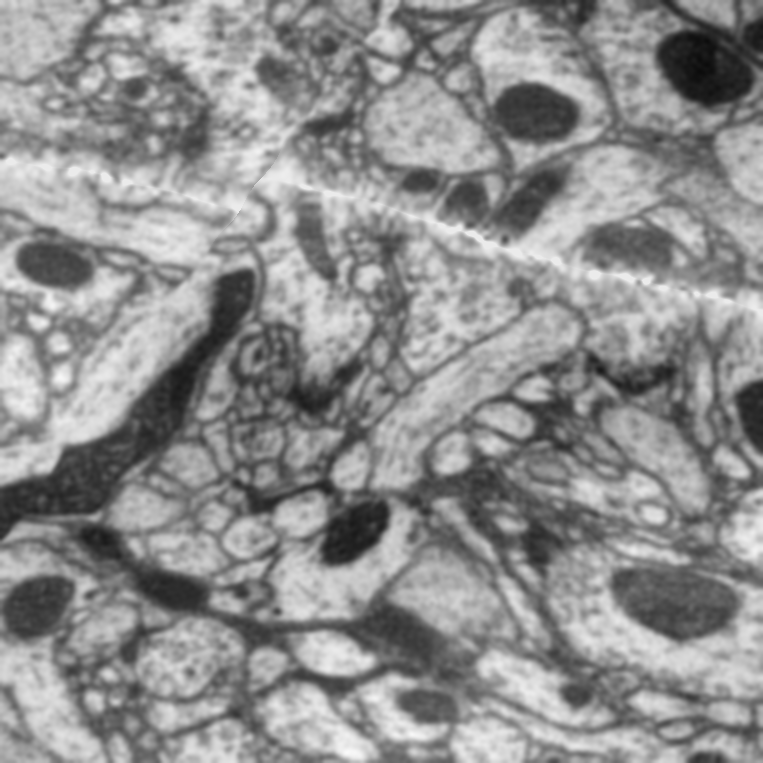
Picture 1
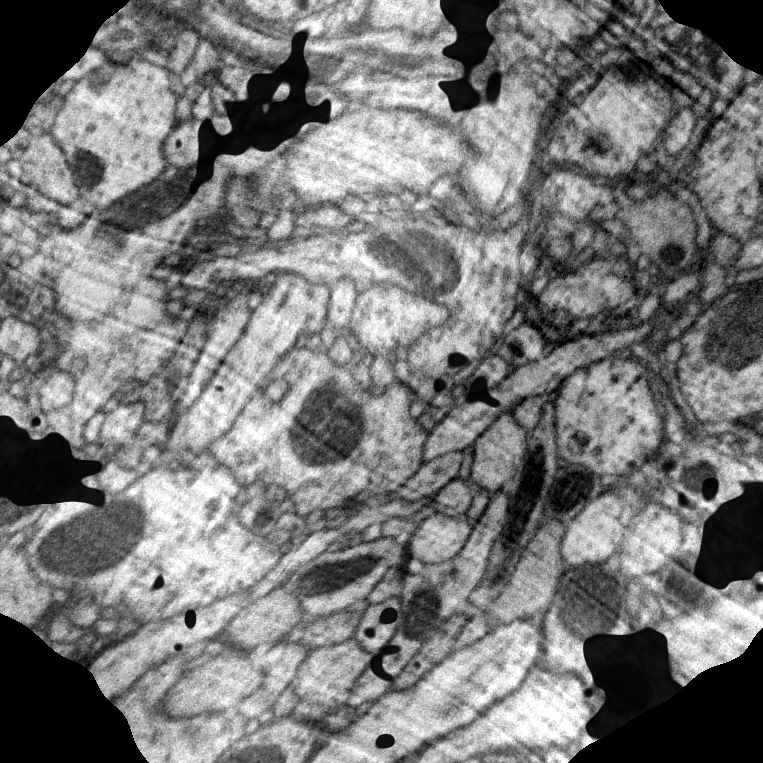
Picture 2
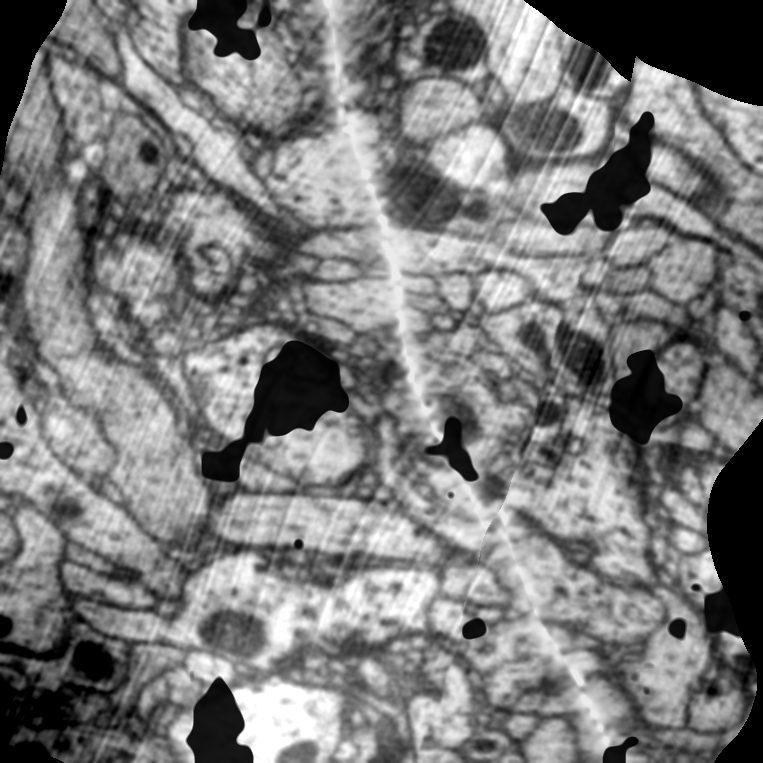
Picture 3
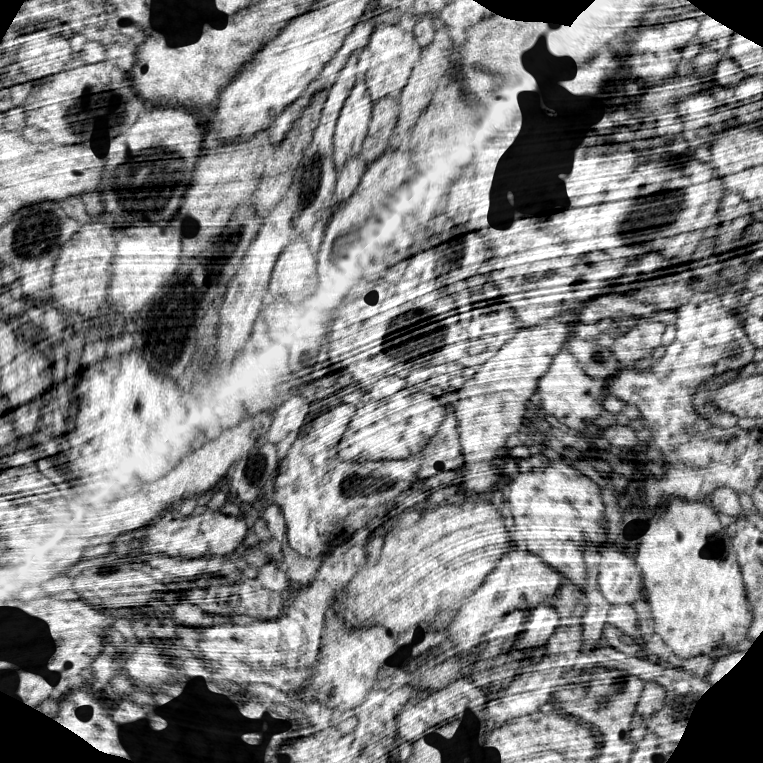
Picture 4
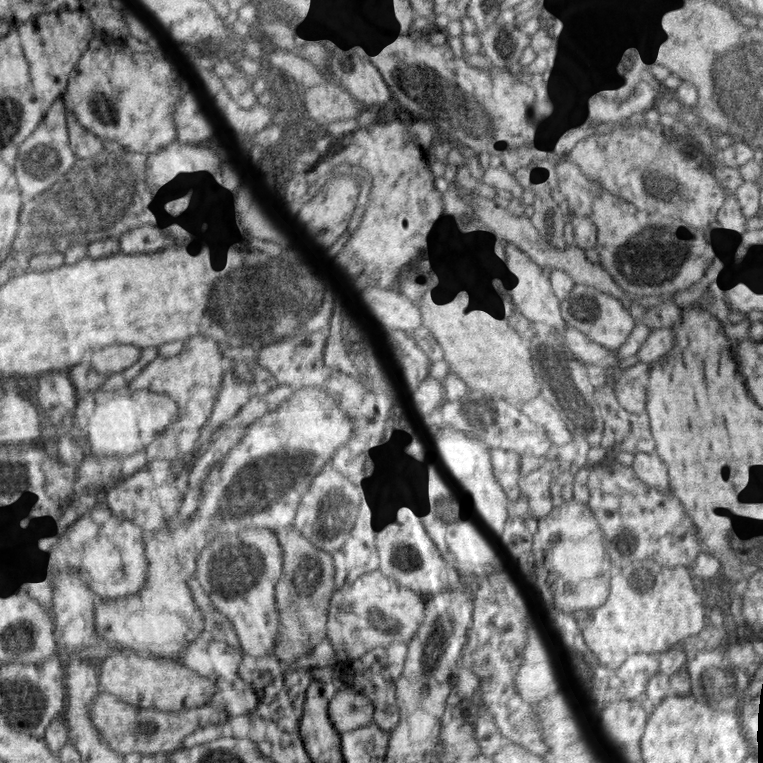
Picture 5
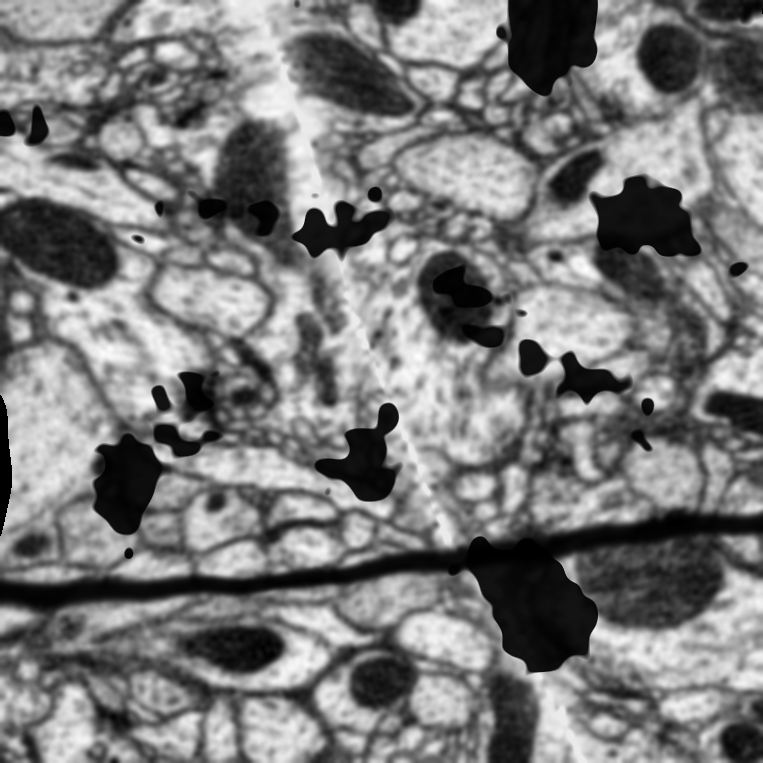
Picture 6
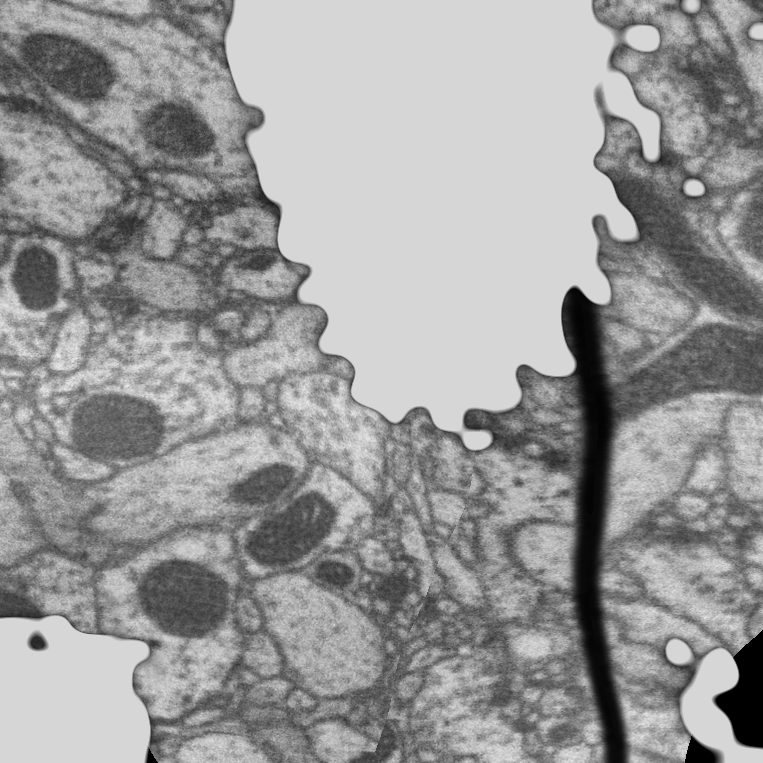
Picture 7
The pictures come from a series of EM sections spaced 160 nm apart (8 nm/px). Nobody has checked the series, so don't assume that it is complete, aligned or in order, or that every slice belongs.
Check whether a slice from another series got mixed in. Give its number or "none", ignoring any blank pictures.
5

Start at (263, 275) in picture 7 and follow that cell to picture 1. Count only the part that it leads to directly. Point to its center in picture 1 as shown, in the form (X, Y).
(509, 418)

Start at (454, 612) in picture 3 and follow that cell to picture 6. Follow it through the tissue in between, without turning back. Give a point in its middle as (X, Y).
(156, 187)

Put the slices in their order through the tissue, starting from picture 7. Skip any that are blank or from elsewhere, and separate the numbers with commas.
7, 1, 6, 2, 4, 3

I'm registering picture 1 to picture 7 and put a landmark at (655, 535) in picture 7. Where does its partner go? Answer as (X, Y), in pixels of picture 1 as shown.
(83, 300)

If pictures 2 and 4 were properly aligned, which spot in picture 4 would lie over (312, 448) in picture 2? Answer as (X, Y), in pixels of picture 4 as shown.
(425, 321)

